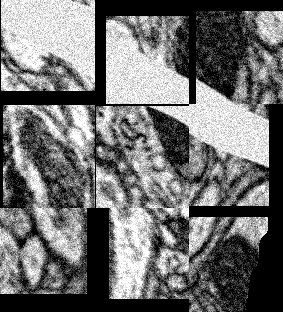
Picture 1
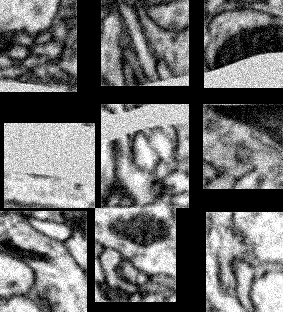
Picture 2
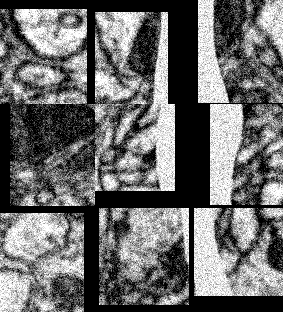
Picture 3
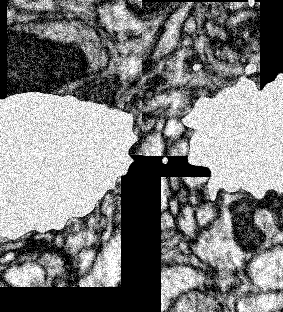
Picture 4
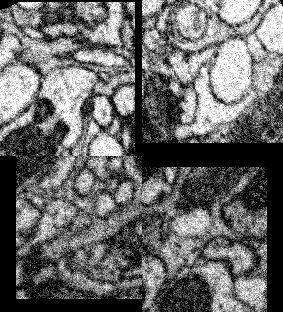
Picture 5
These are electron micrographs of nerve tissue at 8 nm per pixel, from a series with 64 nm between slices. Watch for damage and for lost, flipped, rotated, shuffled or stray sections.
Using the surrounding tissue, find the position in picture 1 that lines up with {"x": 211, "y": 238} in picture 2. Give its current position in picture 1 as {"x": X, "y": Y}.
{"x": 68, "y": 138}

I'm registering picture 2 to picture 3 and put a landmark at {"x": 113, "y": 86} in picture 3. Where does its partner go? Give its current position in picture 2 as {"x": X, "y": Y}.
{"x": 176, "y": 12}

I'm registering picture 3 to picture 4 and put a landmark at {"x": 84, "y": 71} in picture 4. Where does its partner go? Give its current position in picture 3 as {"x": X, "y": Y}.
{"x": 85, "y": 125}

